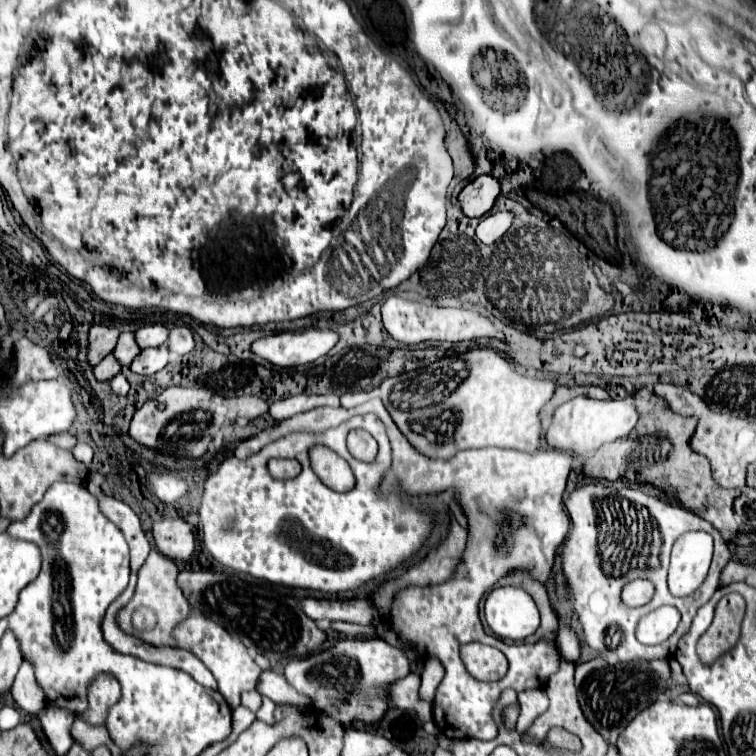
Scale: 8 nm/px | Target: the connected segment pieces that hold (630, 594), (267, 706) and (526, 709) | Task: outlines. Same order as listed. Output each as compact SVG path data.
M646 579L632 581L624 587L624 603L631 607L646 605L654 595L654 585Z
M264 697L264 703L262 703L262 707L258 709L256 719L264 721L264 723L268 723L268 725L274 725L274 723L276 723L276 721L274 721L274 709L276 709L276 703L270 701L268 697Z
M528 689L518 695L518 701L520 701L520 717L516 729L524 733L532 725L532 721L548 707L548 697L544 689Z

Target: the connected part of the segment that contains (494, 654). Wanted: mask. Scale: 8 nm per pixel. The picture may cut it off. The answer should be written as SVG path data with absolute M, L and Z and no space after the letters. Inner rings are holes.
M468 643L460 647L464 651L464 665L474 679L496 681L508 671L508 659L496 649L482 643Z

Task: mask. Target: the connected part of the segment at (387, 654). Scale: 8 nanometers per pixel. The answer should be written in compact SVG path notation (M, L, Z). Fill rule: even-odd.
M356 637L356 639L336 639L328 649L310 653L302 659L292 659L284 675L288 683L304 697L312 699L312 705L322 715L328 715L348 725L374 725L390 709L390 685L404 679L410 673L408 659L400 649L390 647L380 637Z

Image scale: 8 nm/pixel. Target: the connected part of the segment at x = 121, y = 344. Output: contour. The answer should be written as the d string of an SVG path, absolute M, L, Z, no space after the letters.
M122 333L118 339L118 345L116 345L116 351L112 351L112 353L116 355L116 359L122 365L130 365L132 359L140 353L140 347L134 339L134 333Z

